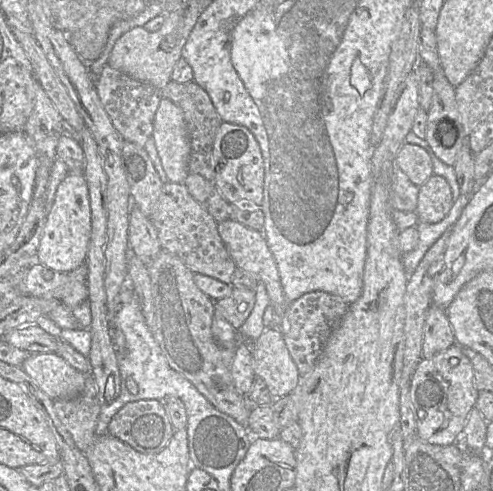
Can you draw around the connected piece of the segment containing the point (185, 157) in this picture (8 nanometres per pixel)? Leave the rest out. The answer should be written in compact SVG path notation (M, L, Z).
M161 98L151 137L169 182L183 183L191 151L183 112L171 100Z

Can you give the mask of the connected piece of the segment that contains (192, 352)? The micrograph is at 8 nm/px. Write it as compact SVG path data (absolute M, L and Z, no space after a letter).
M162 249L147 266L153 296L153 326L151 331L170 367L182 374L220 412L248 427L253 404L241 394L233 381L231 365L235 350L219 346L212 334L215 301L203 293L194 282L194 273L176 255Z

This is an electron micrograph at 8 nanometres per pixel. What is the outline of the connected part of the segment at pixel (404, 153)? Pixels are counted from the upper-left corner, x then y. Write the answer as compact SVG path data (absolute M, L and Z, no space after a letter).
M404 143L394 159L398 173L404 174L414 185L420 187L433 175L433 162L426 149L419 145Z

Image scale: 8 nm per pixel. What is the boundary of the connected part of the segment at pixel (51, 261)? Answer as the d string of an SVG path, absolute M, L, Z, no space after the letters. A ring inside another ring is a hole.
M69 172L57 187L47 213L36 260L57 272L70 272L85 263L91 232L91 209L87 182L82 173Z

